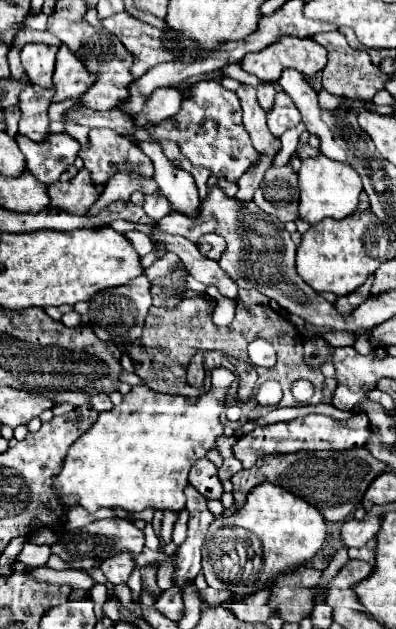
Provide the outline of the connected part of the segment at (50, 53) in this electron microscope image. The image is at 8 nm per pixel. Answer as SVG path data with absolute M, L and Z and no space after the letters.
M28 43L22 47L22 65L30 83L40 85L44 89L52 87L52 71L56 63L58 47Z

